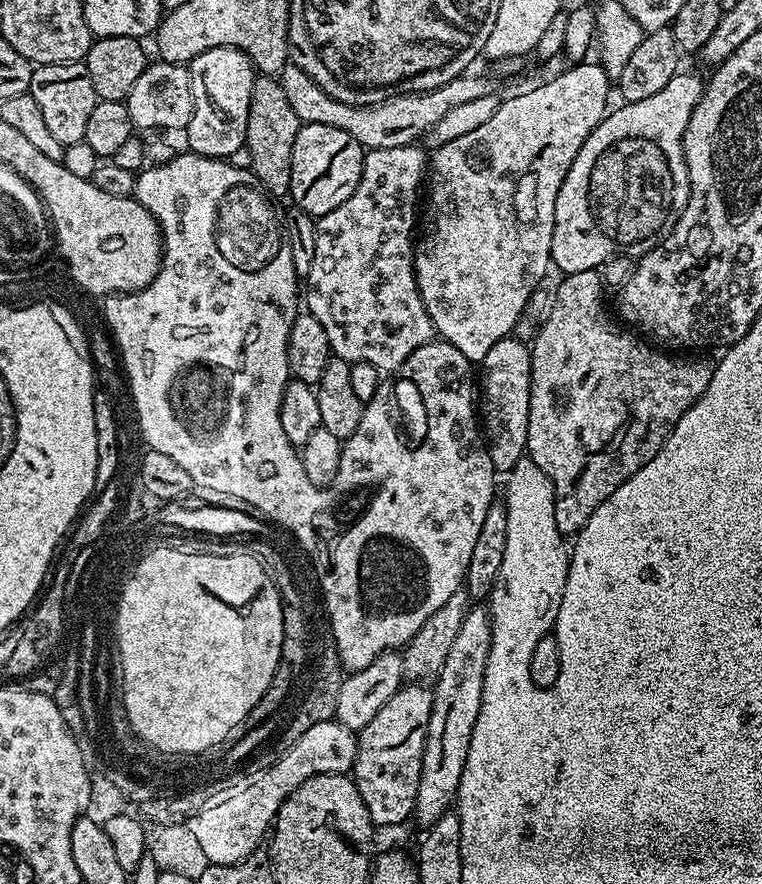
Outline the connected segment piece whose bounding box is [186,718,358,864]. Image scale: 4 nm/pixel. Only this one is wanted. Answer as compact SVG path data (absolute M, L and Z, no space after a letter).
M335 718L318 722L310 726L310 730L294 742L294 746L285 750L276 763L261 771L256 776L257 780L250 781L241 792L233 791L187 817L186 825L190 833L198 838L208 863L237 864L257 851L263 840L265 843L282 802L286 802L286 798L290 798L302 782L322 774L343 776L351 773L356 761L357 739L353 729Z

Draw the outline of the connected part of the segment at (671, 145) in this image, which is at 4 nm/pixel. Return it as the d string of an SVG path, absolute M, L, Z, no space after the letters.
M681 70L676 73L674 78L670 78L670 82L666 82L666 86L662 86L662 90L658 90L658 94L653 94L650 98L642 98L642 102L634 102L633 104L621 103L619 105L620 108L613 107L605 115L604 119L600 121L600 125L588 135L586 142L582 146L582 150L578 150L578 154L574 158L574 162L570 166L570 170L566 174L562 186L558 190L558 198L554 206L552 264L555 267L560 267L562 270L561 273L581 272L582 270L590 270L591 268L600 270L617 256L626 256L629 258L645 256L651 248L656 247L671 232L672 227L678 222L678 218L682 214L682 210L686 206L688 195L690 194L688 167L686 166L686 158L684 157L684 135L686 134L686 126L690 122L690 114L694 114L694 106L698 106L698 102L702 98L704 85L705 81L703 79L699 80L694 73Z

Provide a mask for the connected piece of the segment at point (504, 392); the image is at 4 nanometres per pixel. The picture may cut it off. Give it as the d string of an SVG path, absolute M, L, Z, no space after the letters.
M511 336L500 339L482 362L482 386L478 414L491 464L498 474L507 474L525 457L529 430L529 384L532 375L531 349Z

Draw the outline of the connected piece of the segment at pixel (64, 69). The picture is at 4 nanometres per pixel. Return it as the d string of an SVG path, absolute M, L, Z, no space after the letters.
M77 62L75 64L41 64L33 67L27 93L34 98L34 102L38 102L46 127L50 129L51 136L58 138L60 144L79 145L83 141L86 134L86 122L90 119L98 99L94 82L90 82L87 66Z

